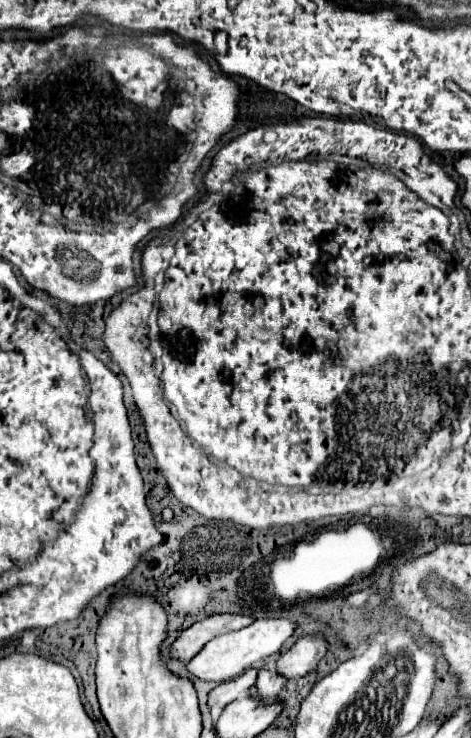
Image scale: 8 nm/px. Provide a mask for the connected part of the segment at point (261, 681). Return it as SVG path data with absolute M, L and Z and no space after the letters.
M261 668L257 678L257 690L263 698L277 698L285 686L285 678L275 668Z

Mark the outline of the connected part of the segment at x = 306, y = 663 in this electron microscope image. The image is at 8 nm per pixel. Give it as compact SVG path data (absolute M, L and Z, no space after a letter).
M307 634L277 660L277 670L285 678L299 678L317 668L321 658L327 654L327 640L321 634Z

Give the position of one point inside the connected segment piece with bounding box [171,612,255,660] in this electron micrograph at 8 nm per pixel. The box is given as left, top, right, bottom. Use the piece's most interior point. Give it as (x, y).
(191, 641)

